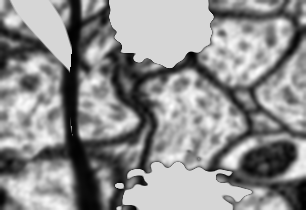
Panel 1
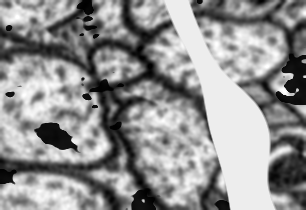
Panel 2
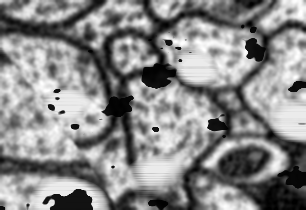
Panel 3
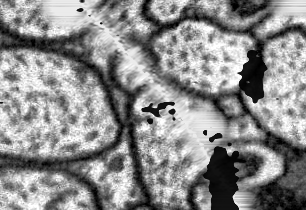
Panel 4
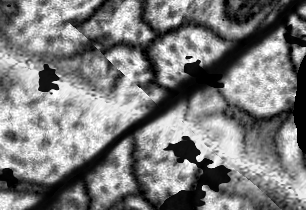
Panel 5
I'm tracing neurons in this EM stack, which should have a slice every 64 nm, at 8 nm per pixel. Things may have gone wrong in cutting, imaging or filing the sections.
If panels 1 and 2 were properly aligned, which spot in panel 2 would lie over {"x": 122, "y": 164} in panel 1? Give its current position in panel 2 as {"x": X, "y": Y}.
{"x": 120, "y": 186}

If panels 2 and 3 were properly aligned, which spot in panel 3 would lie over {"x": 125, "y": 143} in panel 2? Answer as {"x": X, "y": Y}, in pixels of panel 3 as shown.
{"x": 129, "y": 119}

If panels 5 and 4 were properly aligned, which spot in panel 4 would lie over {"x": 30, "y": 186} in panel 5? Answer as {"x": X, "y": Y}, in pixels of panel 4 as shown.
{"x": 3, "y": 161}

